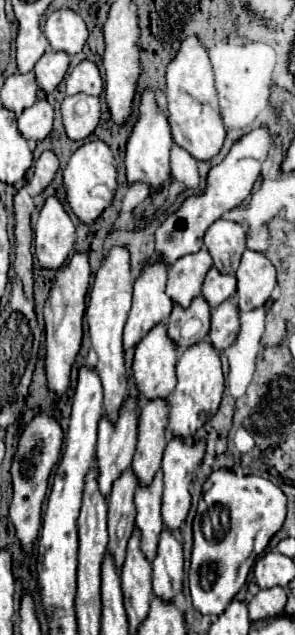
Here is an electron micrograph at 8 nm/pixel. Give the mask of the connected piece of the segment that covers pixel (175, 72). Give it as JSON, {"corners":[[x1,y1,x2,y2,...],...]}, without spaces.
{"corners":[[188,36,180,42,174,58,166,72,166,96,168,96,168,122,172,128,172,138,178,146,188,150,196,160,214,158,224,144,224,122,220,116,218,94,214,88,214,72,206,48,196,36]]}

